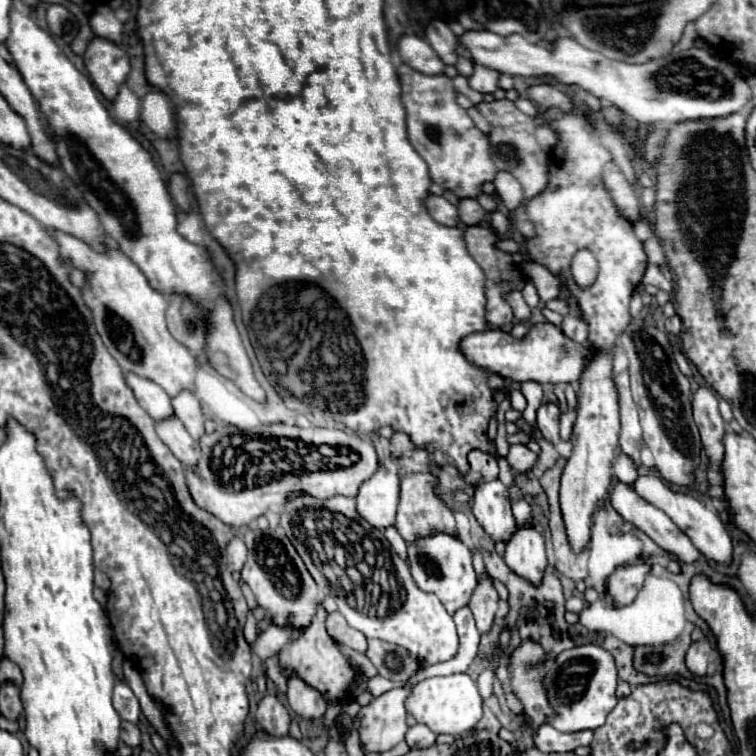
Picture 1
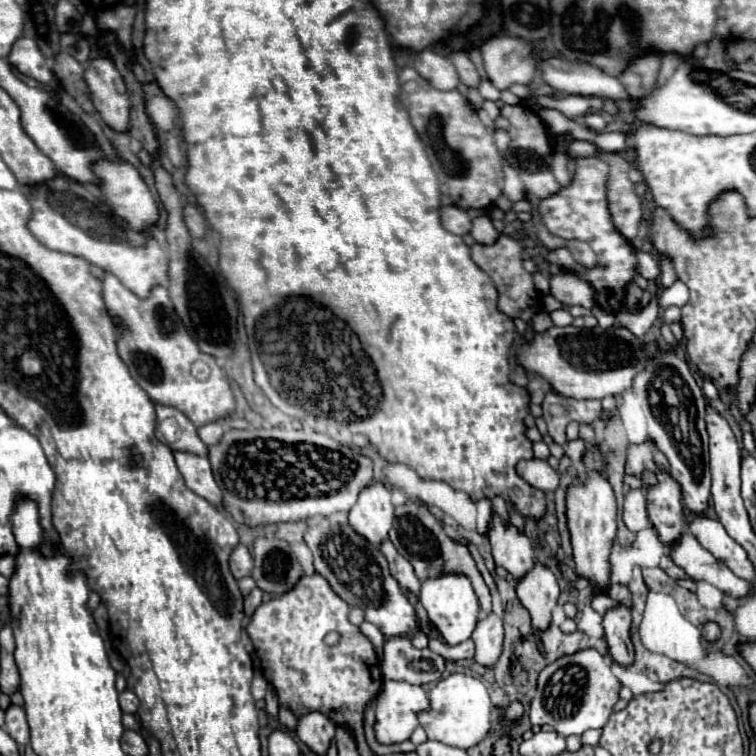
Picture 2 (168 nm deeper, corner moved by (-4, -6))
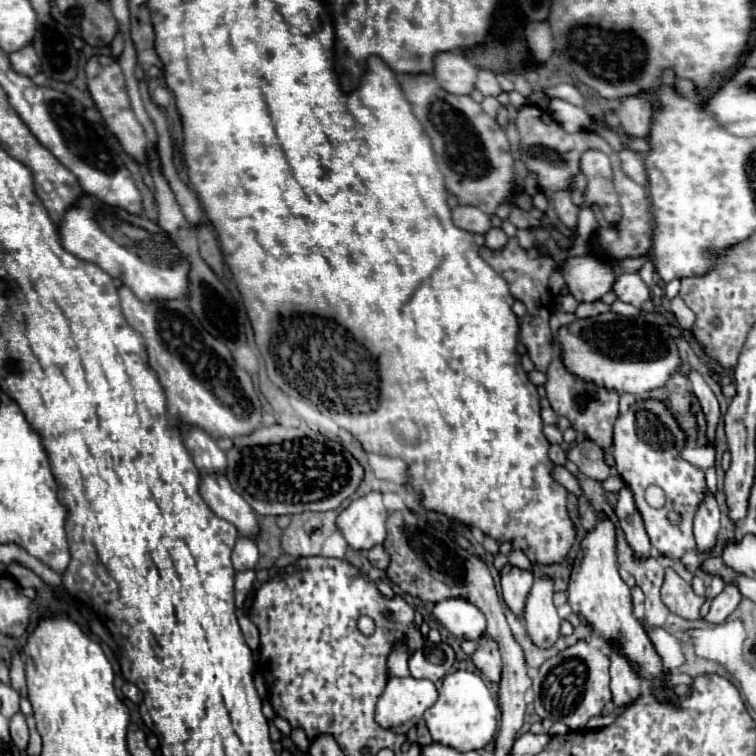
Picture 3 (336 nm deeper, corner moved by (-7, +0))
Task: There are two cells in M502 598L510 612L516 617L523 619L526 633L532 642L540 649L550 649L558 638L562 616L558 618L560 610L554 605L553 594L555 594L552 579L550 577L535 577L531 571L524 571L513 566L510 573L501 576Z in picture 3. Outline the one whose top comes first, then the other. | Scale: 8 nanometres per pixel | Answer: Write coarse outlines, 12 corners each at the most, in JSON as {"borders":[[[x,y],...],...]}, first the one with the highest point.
{"borders":[[[513,566],[501,576],[502,598],[523,619],[535,576]],[[535,577],[523,621],[540,649],[552,648],[563,618],[550,577]]]}

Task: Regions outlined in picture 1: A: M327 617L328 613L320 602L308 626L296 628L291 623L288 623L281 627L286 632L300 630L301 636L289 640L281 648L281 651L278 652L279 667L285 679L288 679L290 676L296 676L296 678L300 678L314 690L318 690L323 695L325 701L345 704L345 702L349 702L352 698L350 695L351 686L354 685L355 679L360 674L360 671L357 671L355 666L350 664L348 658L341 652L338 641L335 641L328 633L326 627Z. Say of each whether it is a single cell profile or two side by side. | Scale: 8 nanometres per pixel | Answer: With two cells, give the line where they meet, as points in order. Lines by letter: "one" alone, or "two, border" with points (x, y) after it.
A: one

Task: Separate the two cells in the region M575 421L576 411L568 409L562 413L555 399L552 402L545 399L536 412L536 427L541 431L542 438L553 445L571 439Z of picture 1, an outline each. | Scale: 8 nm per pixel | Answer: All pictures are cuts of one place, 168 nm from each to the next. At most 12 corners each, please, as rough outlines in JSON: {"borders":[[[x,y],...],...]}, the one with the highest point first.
{"borders":[[[545,399],[536,412],[542,438],[560,441],[562,412],[555,399]],[[576,411],[560,416],[560,441],[571,439]]]}

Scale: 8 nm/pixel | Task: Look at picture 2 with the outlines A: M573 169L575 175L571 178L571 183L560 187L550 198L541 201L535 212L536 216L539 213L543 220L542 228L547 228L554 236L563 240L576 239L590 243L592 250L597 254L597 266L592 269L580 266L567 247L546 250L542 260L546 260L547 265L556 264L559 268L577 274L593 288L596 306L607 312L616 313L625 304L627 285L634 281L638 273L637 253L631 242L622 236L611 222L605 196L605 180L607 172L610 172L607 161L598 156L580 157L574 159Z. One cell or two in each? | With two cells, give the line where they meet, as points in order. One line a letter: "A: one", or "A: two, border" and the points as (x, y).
A: one

